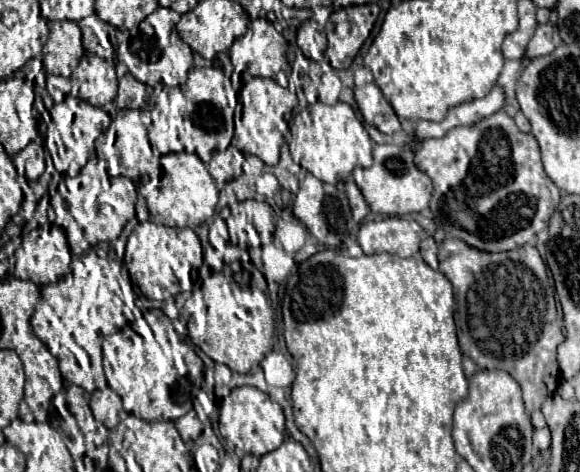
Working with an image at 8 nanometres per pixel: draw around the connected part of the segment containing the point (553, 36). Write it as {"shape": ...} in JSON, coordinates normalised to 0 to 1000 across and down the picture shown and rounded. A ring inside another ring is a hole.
{"shape":[[[943,49],[943,53],[929,53],[922,74],[916,78],[912,95],[909,95],[909,108],[905,108],[905,121],[909,125],[922,125],[922,121],[936,121],[936,117],[947,117],[960,95],[967,95],[967,78],[964,78],[964,66],[957,53]]]}

